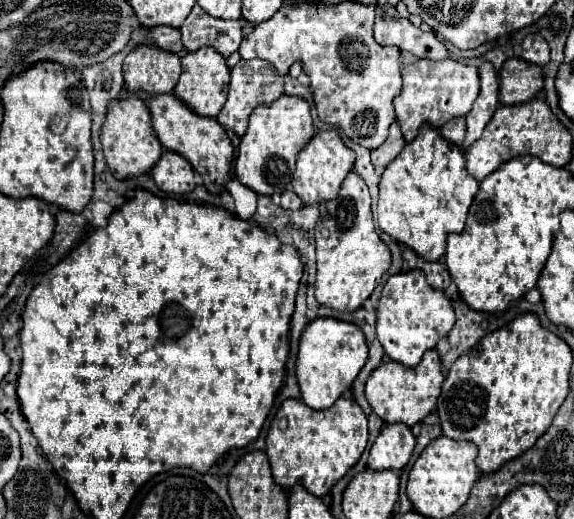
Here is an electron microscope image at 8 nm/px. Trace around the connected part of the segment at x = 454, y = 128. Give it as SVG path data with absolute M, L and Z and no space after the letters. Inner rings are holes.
M461 116L461 118L453 118L453 120L449 120L445 126L439 128L441 136L443 136L445 140L457 144L457 146L463 146L465 130L467 130L467 128L465 128L465 118L463 118L463 116Z

